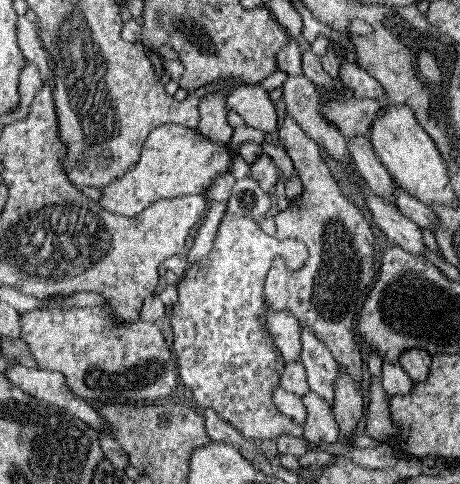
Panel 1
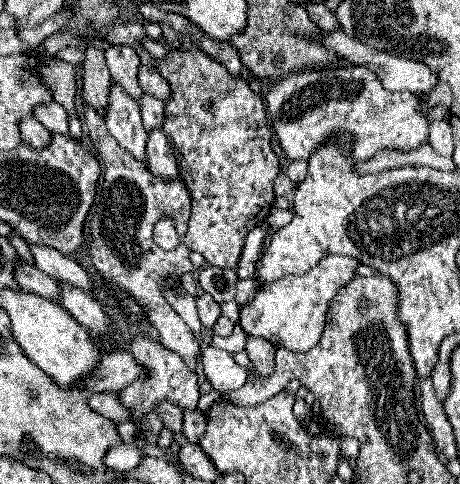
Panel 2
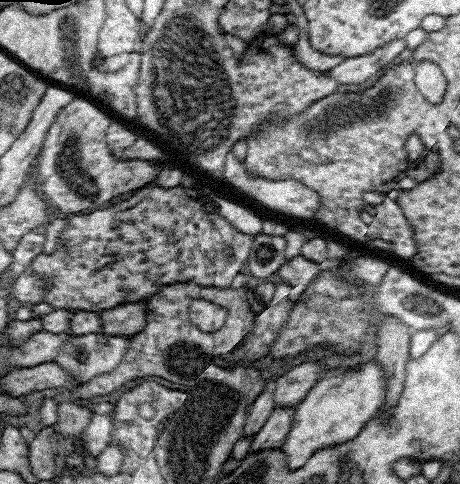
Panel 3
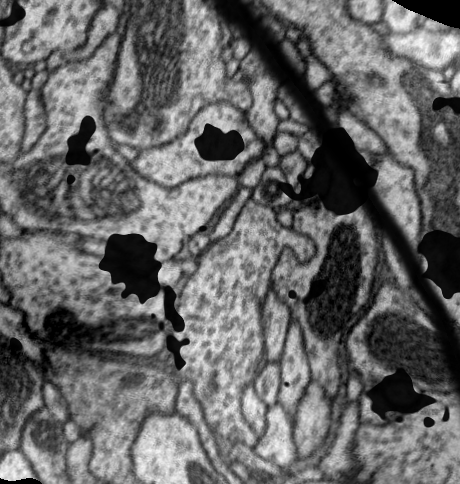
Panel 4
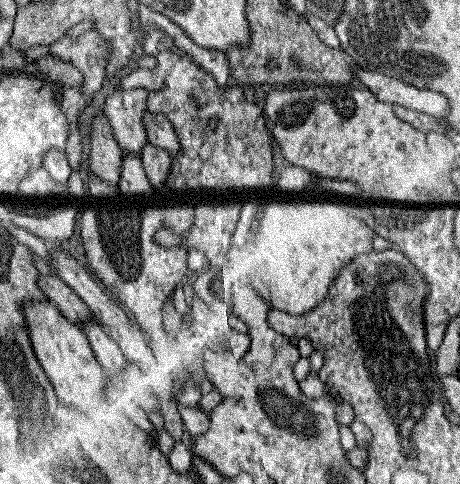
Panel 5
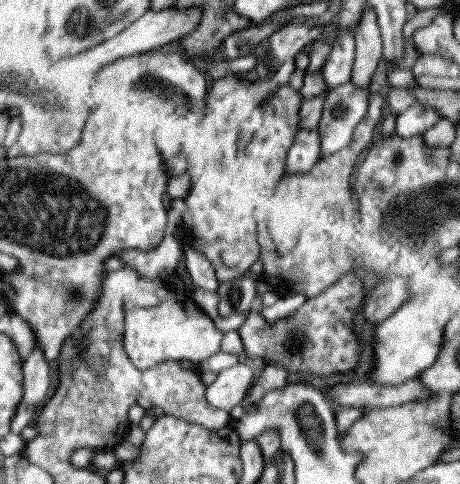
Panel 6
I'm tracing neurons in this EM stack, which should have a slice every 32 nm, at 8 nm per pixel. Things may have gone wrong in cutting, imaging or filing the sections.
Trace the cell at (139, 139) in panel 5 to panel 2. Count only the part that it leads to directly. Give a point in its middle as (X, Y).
(123, 61)

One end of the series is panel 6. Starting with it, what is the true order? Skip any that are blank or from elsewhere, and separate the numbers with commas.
6, 3, 2, 1, 4, 5

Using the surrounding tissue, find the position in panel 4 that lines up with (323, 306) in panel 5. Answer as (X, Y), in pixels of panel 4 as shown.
(201, 104)

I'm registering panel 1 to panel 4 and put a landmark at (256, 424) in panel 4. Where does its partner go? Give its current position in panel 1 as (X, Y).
(294, 413)

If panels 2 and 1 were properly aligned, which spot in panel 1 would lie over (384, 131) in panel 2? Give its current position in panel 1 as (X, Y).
(64, 334)

